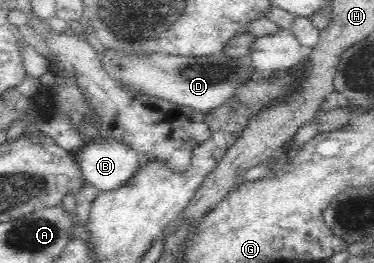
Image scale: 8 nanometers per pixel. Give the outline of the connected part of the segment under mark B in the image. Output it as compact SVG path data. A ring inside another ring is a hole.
M94 139L81 149L78 163L85 181L110 191L124 185L141 166L140 155L114 139Z

